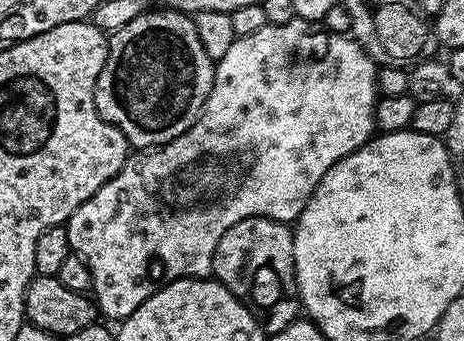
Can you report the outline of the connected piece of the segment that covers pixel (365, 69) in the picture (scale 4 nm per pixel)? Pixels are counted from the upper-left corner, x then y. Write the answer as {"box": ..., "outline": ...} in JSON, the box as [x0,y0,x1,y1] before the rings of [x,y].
{"box":[65,16,380,323],"outline":[[[296,16],[288,23],[265,25],[252,35],[235,37],[232,47],[228,47],[228,52],[224,54],[224,59],[217,61],[214,66],[214,86],[204,103],[202,113],[198,116],[197,123],[188,131],[184,131],[184,135],[169,141],[167,145],[159,145],[157,149],[149,151],[131,152],[117,175],[108,179],[108,183],[104,183],[104,187],[100,187],[100,191],[96,191],[96,195],[92,195],[88,203],[78,208],[65,224],[70,252],[75,253],[77,257],[83,257],[87,267],[90,268],[94,280],[92,296],[99,314],[103,318],[111,317],[114,323],[118,323],[128,315],[132,315],[132,311],[136,311],[136,307],[140,307],[144,299],[151,297],[163,285],[183,279],[209,278],[214,272],[212,259],[216,255],[216,243],[220,243],[220,235],[224,235],[228,227],[240,223],[240,219],[267,217],[273,221],[297,222],[312,191],[316,191],[320,179],[324,179],[326,172],[337,161],[343,161],[352,151],[356,151],[375,136],[374,109],[380,96],[379,70],[374,58],[363,51],[361,43],[354,40],[353,36],[333,33],[321,23],[305,21]]]}

